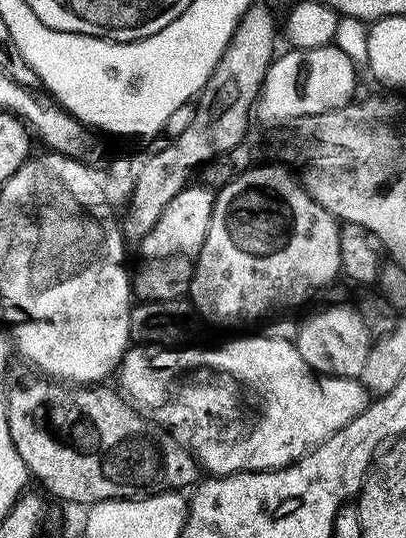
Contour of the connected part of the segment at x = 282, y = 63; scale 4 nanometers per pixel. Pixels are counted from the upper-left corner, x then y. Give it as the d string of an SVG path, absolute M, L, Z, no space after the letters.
M333 43L309 49L289 48L288 53L281 52L268 68L260 96L254 102L255 116L261 117L268 125L280 125L283 121L294 123L299 117L322 115L351 105L357 96L356 65L348 58L347 51L338 46Z

